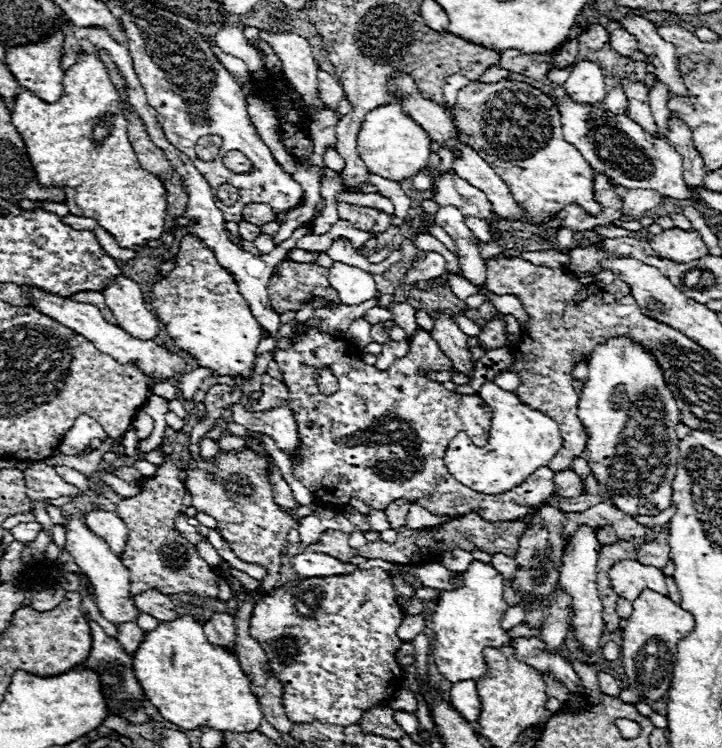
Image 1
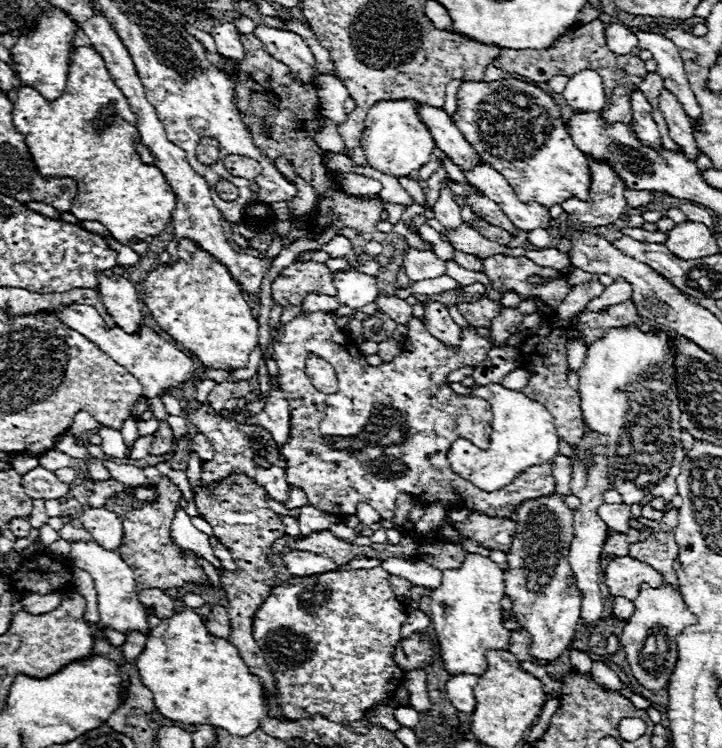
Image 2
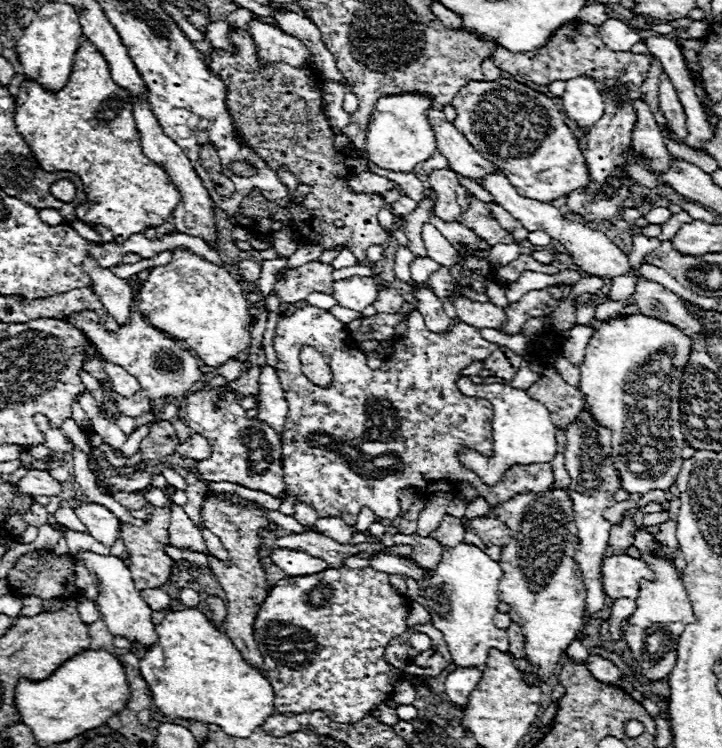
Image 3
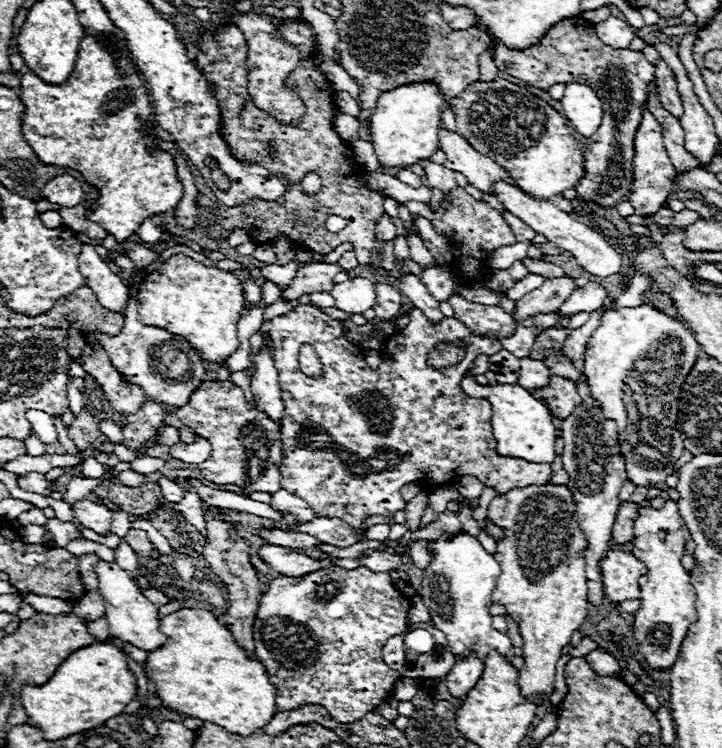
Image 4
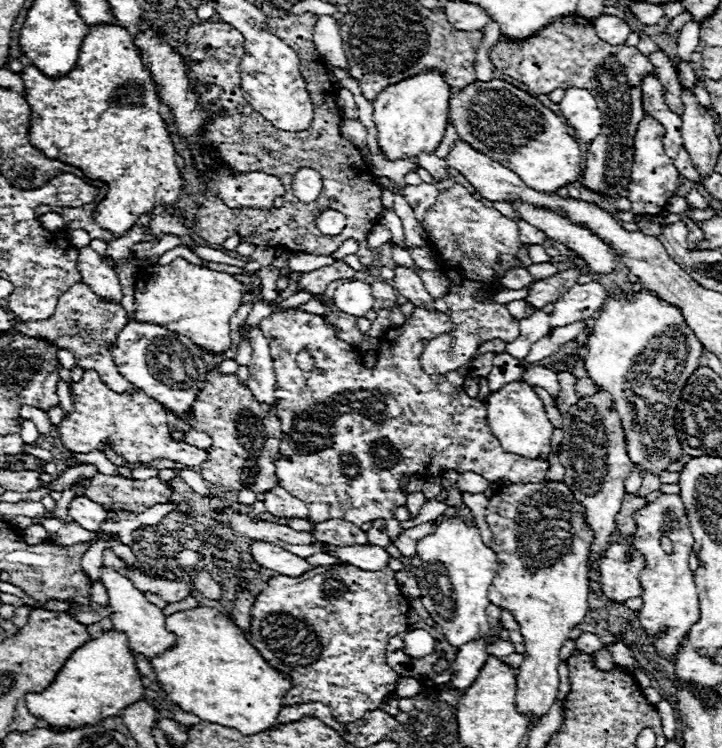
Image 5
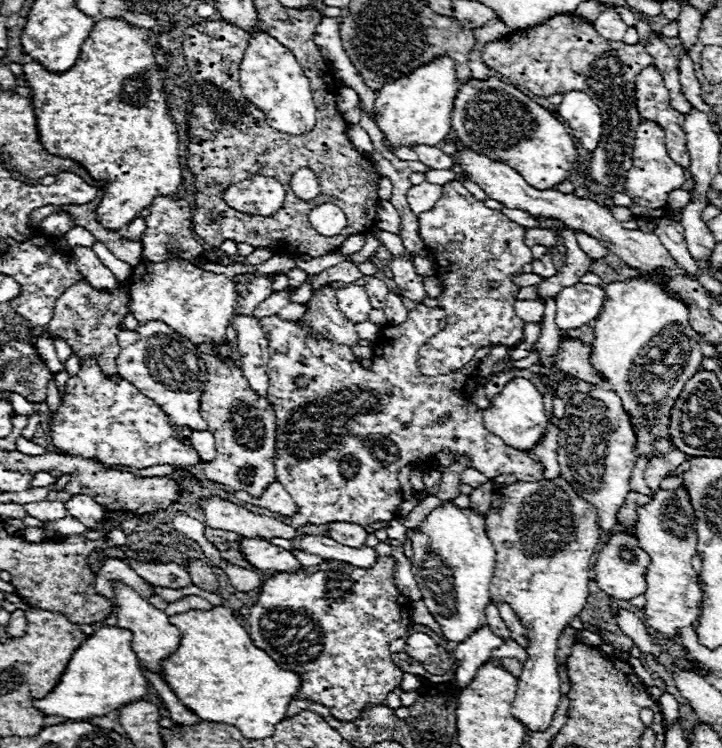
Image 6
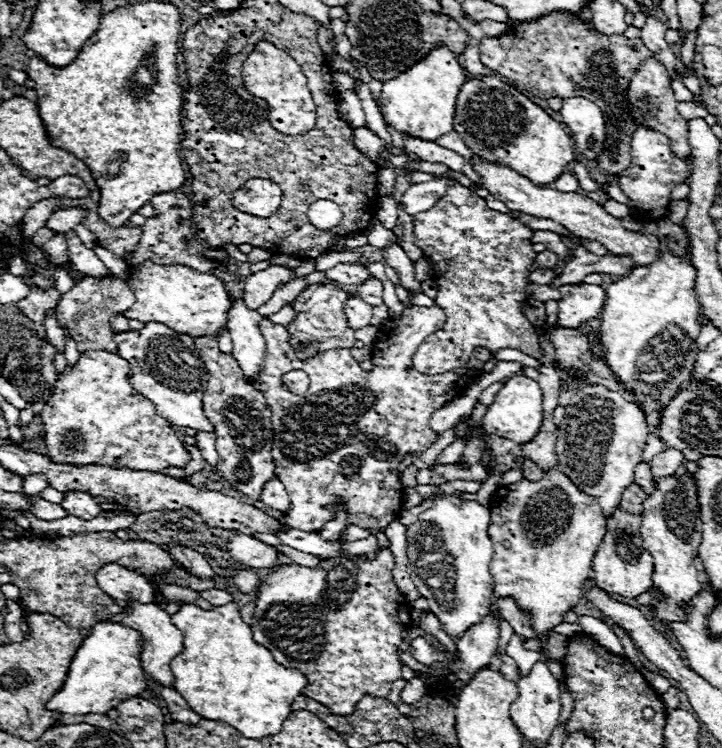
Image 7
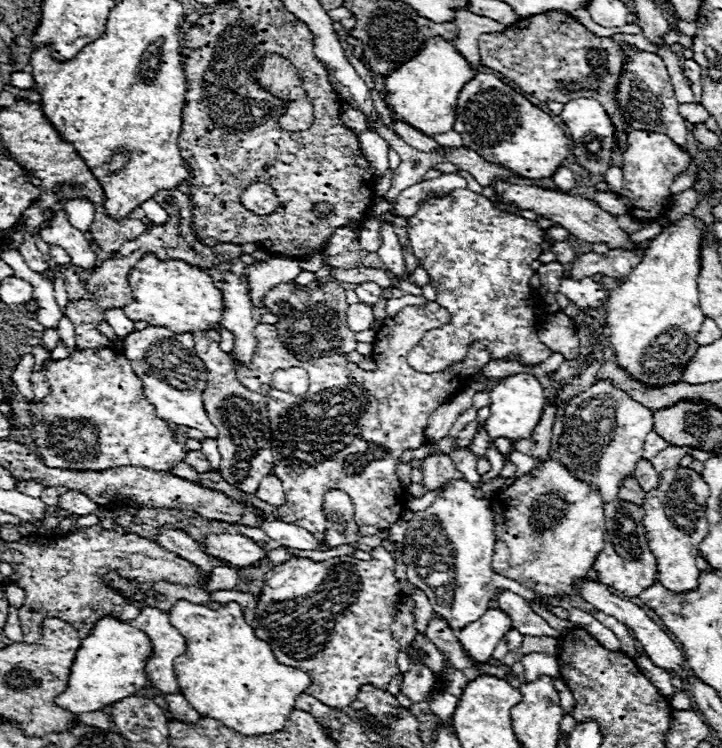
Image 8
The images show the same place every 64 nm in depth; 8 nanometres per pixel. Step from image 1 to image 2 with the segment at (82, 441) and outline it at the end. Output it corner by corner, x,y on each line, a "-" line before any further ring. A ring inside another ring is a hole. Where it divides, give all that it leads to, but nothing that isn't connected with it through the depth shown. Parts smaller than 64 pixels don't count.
80,410
80,412
76,412
74,422
72,422
72,428
70,428
68,432
74,434
74,436
90,438
92,434
98,434
98,428
100,428
100,424
98,424
98,422
96,422
88,412

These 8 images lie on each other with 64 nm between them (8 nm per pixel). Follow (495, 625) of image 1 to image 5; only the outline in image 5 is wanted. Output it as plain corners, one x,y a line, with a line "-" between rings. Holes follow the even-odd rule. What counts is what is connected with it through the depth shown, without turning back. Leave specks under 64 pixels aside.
460,516
446,518
434,528
434,534
428,534
416,542
416,554
424,562
422,566
418,566
416,574
418,578
426,578
418,580
422,604
434,616
432,620
442,628
442,634
446,636
448,644
460,648
470,640
489,635
494,639
492,644
486,647
489,655
504,658
514,654
514,644
509,640
500,640
488,626
484,614
486,606
490,604
488,586
496,576
498,562
496,554
482,542
478,528
474,524
464,522

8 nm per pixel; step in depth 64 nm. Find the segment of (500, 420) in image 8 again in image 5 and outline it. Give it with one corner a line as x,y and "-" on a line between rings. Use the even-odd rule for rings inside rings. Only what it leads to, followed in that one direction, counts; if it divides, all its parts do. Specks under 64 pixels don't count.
524,380
510,382
502,390
490,394
488,398
488,428
500,440
506,452
526,456
526,458
540,458
546,460
550,452
550,436
554,426
546,418
546,410
538,394
530,384

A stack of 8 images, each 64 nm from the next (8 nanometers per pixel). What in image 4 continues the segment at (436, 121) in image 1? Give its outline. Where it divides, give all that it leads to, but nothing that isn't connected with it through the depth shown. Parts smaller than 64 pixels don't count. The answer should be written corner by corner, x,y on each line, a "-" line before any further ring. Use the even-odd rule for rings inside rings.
440,128
440,148
446,152
446,166
454,172
462,172
466,180
484,194
494,194
492,184
504,180
514,184
508,170
500,168
492,158
476,152
460,134

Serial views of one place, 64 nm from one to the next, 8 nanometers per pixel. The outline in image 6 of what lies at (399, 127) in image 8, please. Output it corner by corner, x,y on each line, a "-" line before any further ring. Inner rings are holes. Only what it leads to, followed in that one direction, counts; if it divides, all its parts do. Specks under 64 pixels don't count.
418,144
418,146
414,146
414,152
420,156
420,162
424,162
426,166
430,166
434,170
454,166
452,154
444,154
438,146
422,146
422,144

